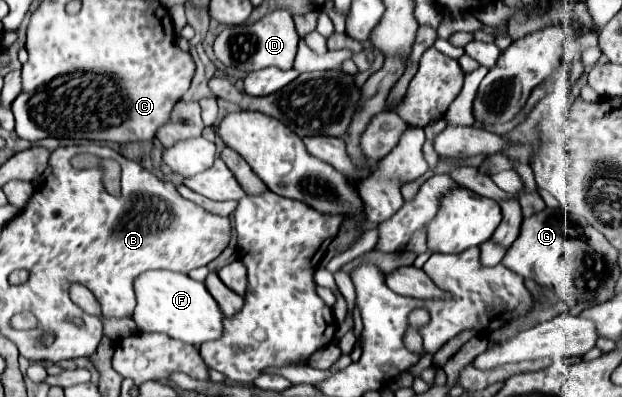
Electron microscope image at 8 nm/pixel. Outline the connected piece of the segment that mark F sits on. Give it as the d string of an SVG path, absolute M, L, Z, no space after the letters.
M149 270L135 280L137 308L133 314L135 324L143 332L161 332L185 344L199 348L203 342L219 340L223 336L223 312L203 282L187 274L169 270Z

